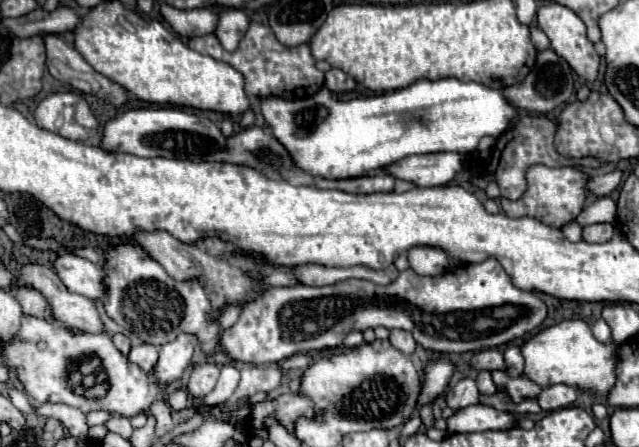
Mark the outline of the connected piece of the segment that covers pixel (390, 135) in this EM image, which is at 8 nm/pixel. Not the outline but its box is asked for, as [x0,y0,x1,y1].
[260,77,518,179]

